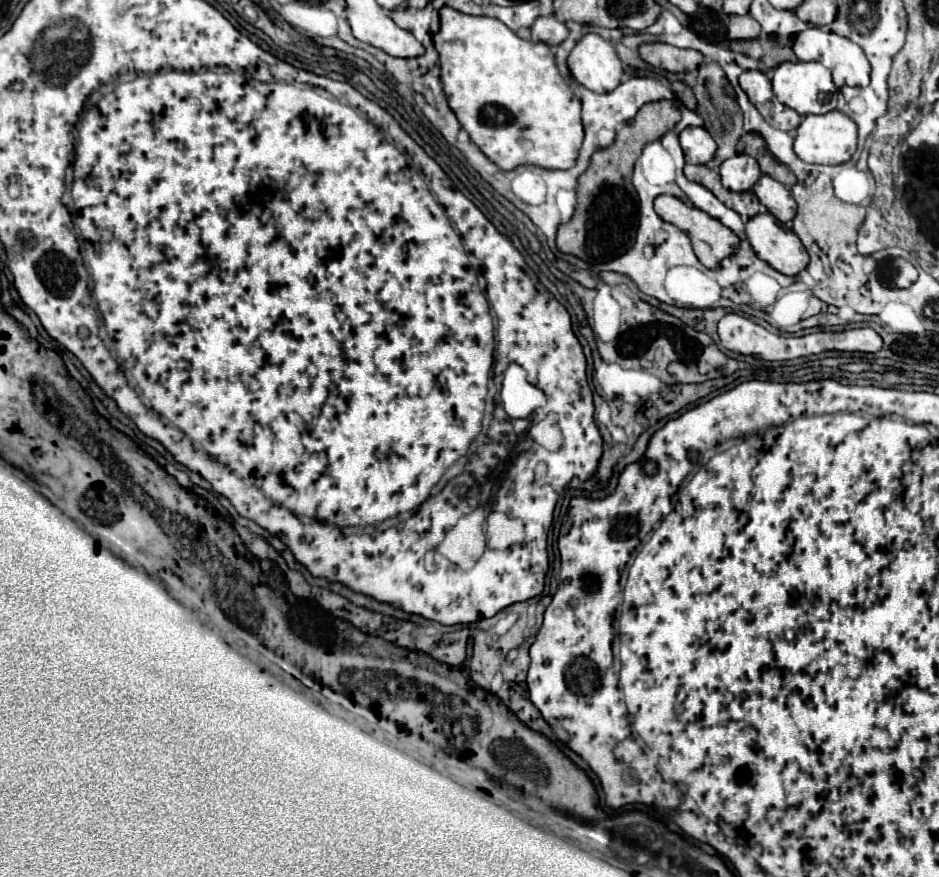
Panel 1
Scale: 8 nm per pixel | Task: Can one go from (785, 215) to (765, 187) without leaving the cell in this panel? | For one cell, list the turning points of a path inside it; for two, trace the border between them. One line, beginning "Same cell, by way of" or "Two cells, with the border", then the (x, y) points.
Same cell, by way of (780, 199)

